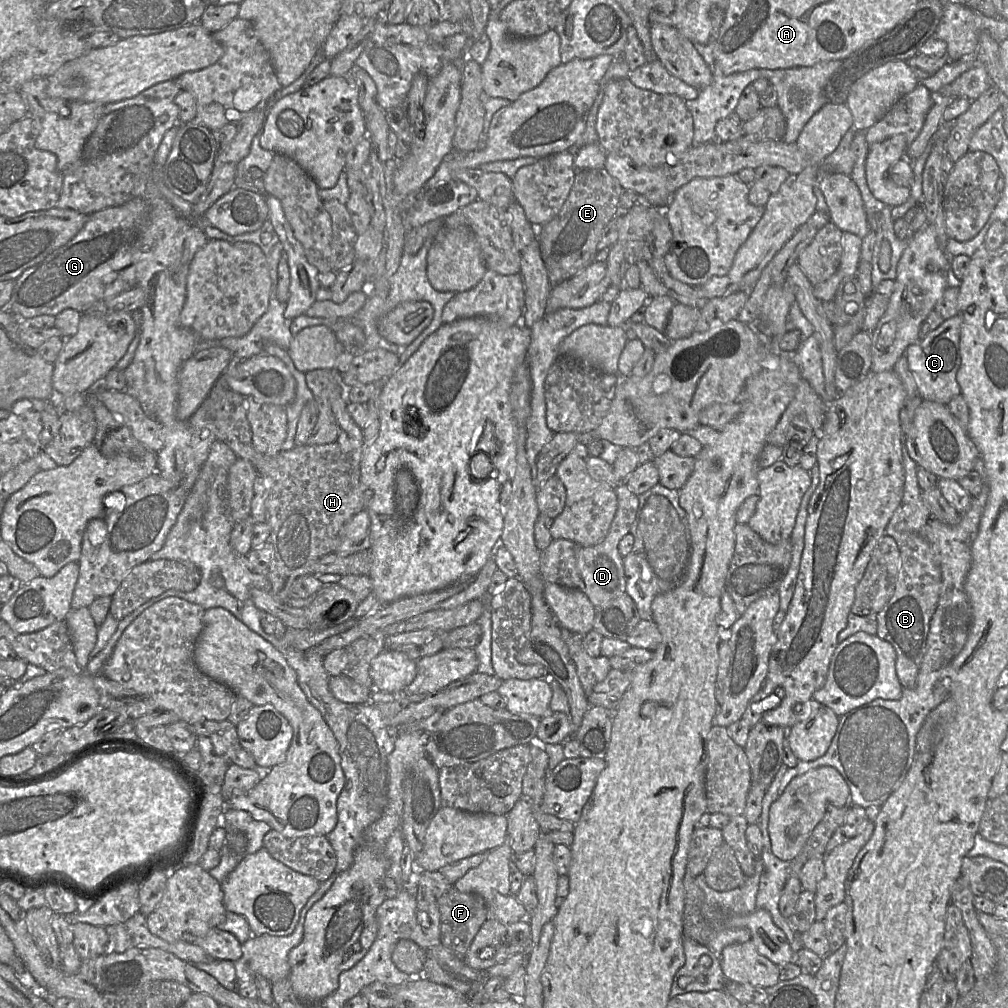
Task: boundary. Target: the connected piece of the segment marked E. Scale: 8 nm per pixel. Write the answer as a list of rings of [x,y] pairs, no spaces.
[[[607,170],[577,172],[568,198],[559,213],[538,229],[542,258],[551,287],[579,274],[594,260],[597,245],[607,224],[619,214],[619,200],[624,189]]]

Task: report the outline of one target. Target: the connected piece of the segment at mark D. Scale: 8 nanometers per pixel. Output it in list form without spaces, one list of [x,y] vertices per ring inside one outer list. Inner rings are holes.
[[[619,482],[615,493],[618,500],[617,511],[609,532],[601,543],[583,547],[571,540],[553,539],[540,556],[540,572],[545,583],[554,583],[582,591],[596,609],[626,592],[623,557],[618,551],[618,545],[620,540],[630,532],[637,513],[639,499],[624,482]]]

